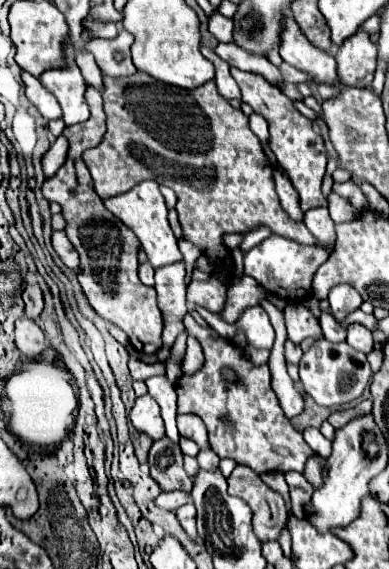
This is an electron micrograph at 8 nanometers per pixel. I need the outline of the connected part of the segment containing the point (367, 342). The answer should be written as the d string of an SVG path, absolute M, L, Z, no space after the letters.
M349 324L347 326L347 344L359 352L369 354L373 350L371 332L363 324Z

